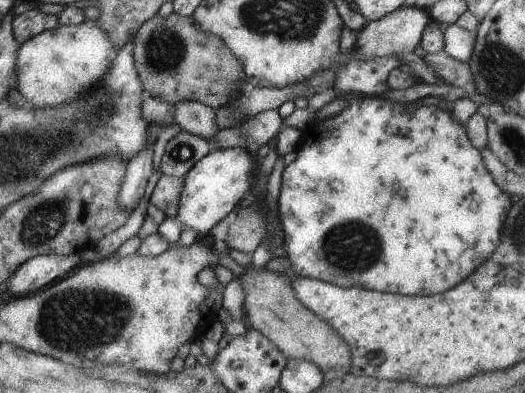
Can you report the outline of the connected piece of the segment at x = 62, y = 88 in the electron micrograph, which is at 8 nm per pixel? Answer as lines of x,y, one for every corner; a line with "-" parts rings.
89,20
43,31
27,39
16,51
17,90
33,109
73,103
107,74
119,51
110,36

